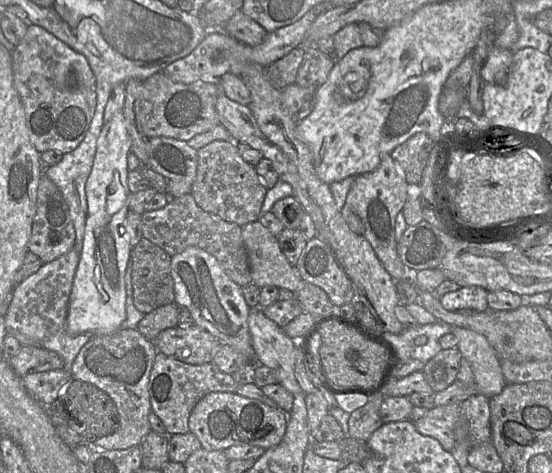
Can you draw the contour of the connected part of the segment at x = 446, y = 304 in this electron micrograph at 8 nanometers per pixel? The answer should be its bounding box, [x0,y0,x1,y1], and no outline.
[440,286,488,312]

